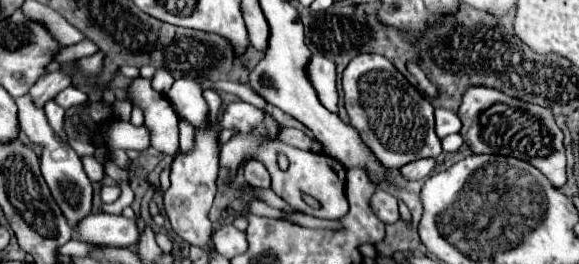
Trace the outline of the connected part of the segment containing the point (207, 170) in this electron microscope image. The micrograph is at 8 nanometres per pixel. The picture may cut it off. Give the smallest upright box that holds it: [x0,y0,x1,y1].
[164,129,218,247]

